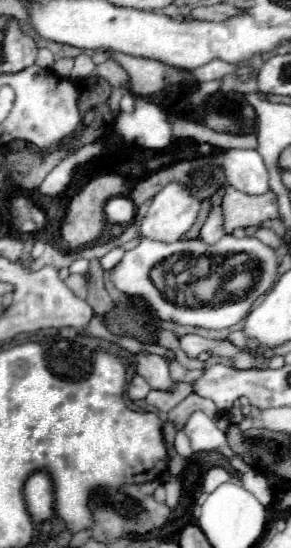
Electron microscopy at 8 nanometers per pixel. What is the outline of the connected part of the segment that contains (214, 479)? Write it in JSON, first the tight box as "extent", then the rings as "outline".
{"extent":[202,468,232,494],"outline":[[[212,468],[212,470],[208,470],[208,474],[206,474],[206,478],[204,478],[202,490],[210,494],[210,492],[214,492],[220,484],[228,482],[230,478],[232,478],[232,474],[230,474],[230,472],[226,472],[224,468]]]}

